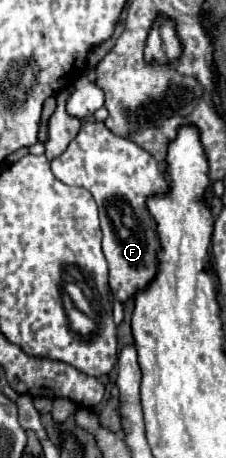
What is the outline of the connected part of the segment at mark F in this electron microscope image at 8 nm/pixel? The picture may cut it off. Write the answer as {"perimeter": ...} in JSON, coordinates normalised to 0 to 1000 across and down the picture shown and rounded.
{"perimeter":[[[367,264],[358,286],[341,299],[296,317],[296,325],[226,352],[226,373],[252,391],[270,391],[296,404],[358,404],[403,417],[429,452],[438,452],[438,478],[447,478],[447,504],[456,504],[456,552],[482,574],[482,627],[500,635],[500,648],[553,662],[571,648],[606,640],[650,614],[686,605],[686,548],[704,539],[704,522],[686,517],[686,483],[650,461],[650,430],[739,417],[730,382],[704,378],[704,360],[677,347],[668,334],[624,325],[580,303],[527,299],[491,290],[465,269],[447,264]]]}

